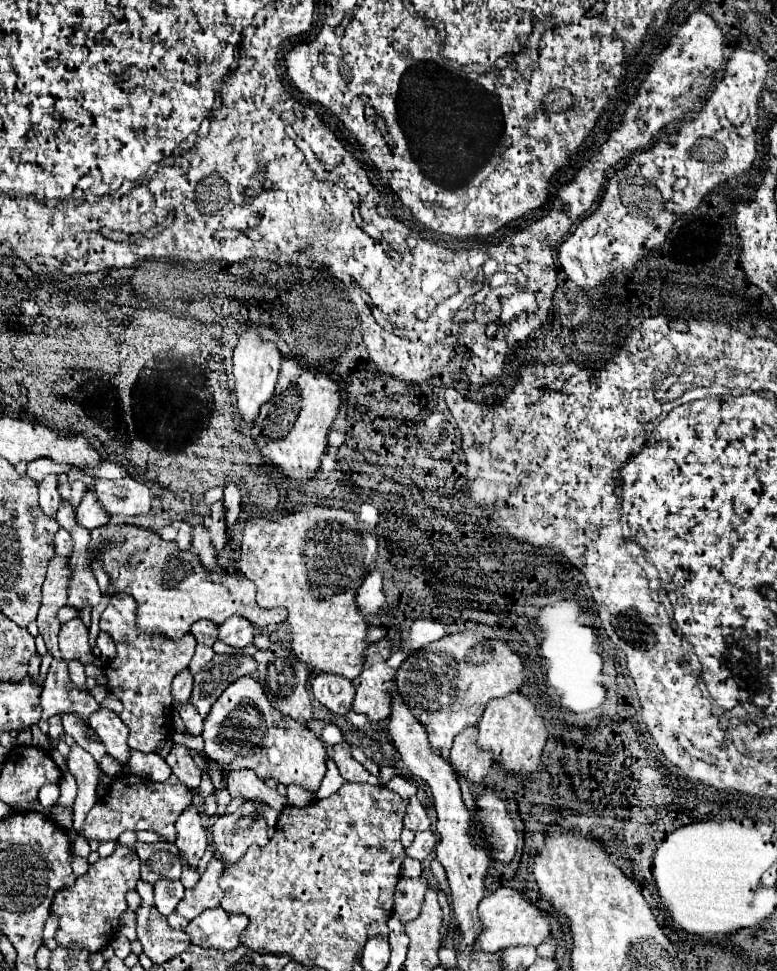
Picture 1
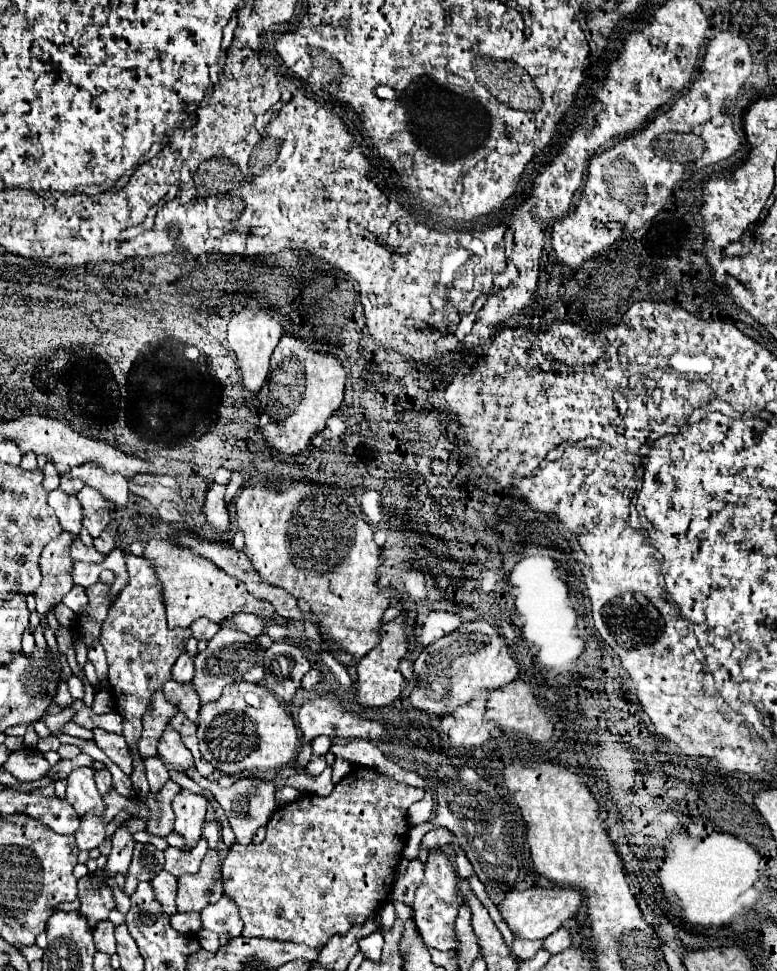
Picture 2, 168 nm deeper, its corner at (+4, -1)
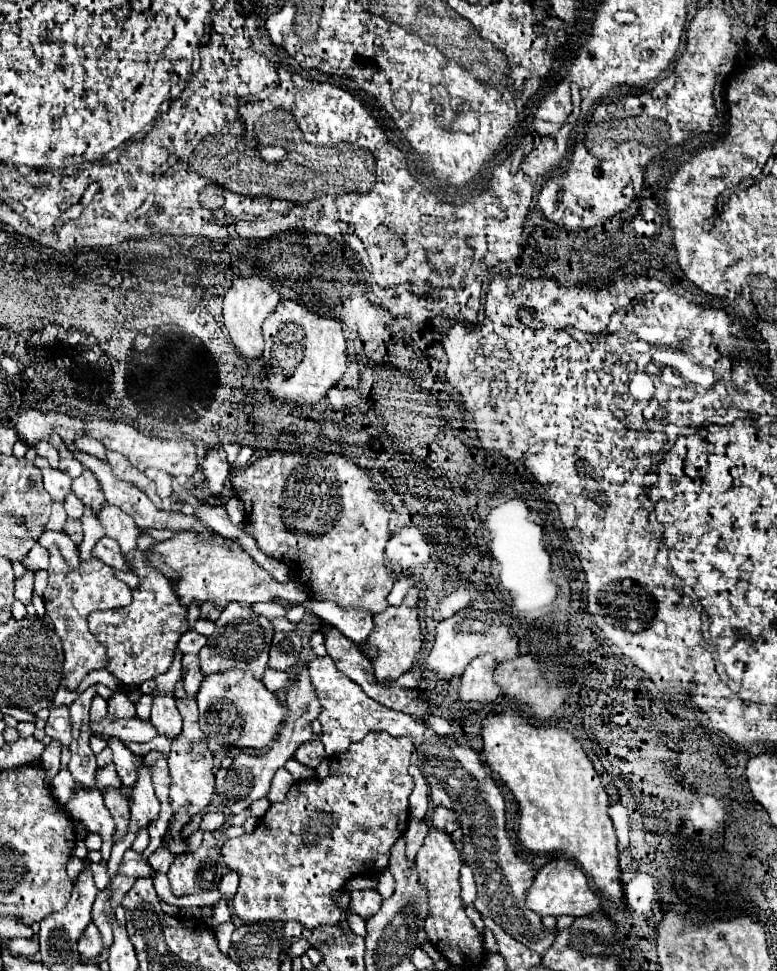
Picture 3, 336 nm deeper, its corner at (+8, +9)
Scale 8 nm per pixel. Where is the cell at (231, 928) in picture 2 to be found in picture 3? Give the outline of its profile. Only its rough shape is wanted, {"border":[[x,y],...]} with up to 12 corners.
{"border":[[227,872],[219,884],[221,898],[233,898],[239,886],[237,872]]}

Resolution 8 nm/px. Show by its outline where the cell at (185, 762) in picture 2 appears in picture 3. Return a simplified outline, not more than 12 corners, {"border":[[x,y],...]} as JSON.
{"border":[[155,692],[151,724],[171,740],[181,732],[173,694]]}

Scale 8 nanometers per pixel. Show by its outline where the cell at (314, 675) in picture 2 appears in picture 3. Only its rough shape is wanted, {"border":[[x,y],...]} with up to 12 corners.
{"border":[[271,668],[263,672],[263,684],[271,690],[283,690],[289,684],[287,672]]}

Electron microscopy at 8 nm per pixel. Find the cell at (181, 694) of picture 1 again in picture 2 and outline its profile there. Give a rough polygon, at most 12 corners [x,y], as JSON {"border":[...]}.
{"border":[[179,656],[173,666],[173,680],[189,684],[193,680],[193,658]]}

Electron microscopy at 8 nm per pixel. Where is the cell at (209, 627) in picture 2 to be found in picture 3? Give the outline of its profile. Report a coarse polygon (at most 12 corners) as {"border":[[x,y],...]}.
{"border":[[213,602],[201,604],[201,618],[215,622],[221,608]]}

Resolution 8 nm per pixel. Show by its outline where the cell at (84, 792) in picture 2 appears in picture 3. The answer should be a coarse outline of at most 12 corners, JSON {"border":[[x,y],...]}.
{"border":[[77,786],[65,804],[71,818],[103,840],[107,862],[113,848],[115,822],[97,788]]}

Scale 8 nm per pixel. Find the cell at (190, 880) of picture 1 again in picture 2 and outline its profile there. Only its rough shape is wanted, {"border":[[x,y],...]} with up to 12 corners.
{"border":[[201,838],[193,850],[167,848],[165,870],[173,876],[195,874],[207,852]]}

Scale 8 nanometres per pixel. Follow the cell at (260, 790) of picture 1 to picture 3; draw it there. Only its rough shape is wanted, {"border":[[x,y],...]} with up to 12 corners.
{"border":[[139,718],[91,724],[95,732],[129,742],[149,742],[157,730]]}

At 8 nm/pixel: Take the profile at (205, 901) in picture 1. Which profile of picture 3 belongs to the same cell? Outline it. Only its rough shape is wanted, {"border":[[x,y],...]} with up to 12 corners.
{"border":[[213,832],[171,862],[175,896],[215,890],[223,858]]}

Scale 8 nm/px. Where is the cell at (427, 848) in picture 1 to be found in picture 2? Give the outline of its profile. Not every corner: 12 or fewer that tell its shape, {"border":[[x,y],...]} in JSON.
{"border":[[435,828],[423,836],[419,850],[439,850],[453,842],[449,830]]}

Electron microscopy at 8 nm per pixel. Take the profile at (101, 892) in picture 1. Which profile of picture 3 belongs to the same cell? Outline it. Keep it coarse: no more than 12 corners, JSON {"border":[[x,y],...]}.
{"border":[[103,788],[107,810],[117,824],[115,840],[129,826],[129,798],[121,788]]}

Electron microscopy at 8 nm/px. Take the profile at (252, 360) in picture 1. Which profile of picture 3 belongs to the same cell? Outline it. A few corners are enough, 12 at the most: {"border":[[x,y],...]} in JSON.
{"border":[[263,276],[235,278],[223,318],[235,348],[263,354],[263,322],[281,300]]}

